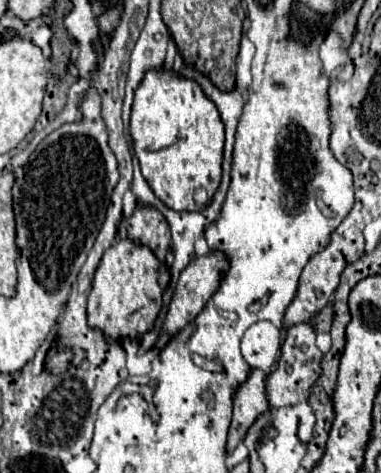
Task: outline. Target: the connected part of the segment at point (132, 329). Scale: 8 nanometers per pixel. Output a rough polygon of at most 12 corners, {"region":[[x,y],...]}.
{"region":[[111,245],[87,299],[107,341],[137,339],[161,311],[159,259]]}

